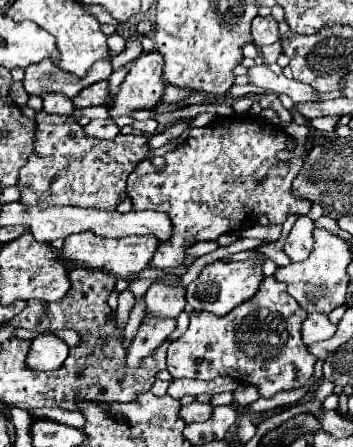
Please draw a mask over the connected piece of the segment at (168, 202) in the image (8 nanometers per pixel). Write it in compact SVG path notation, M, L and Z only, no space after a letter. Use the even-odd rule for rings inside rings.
M243 113L235 117L217 117L213 123L205 127L193 127L185 143L165 155L167 167L163 173L159 173L151 165L151 161L143 161L141 165L137 165L137 169L133 171L133 177L129 177L127 181L127 193L133 203L133 209L135 211L141 211L141 209L163 211L173 221L173 237L159 245L151 261L151 267L159 267L159 269L179 267L185 261L185 249L191 243L217 241L225 233L237 233L247 227L253 227L259 215L265 215L273 225L285 223L285 219L293 213L307 215L311 209L311 203L299 201L291 193L291 181L297 177L303 165L303 159L289 157L281 161L277 157L279 151L287 149L289 141L291 137L279 125L263 121L257 115Z

